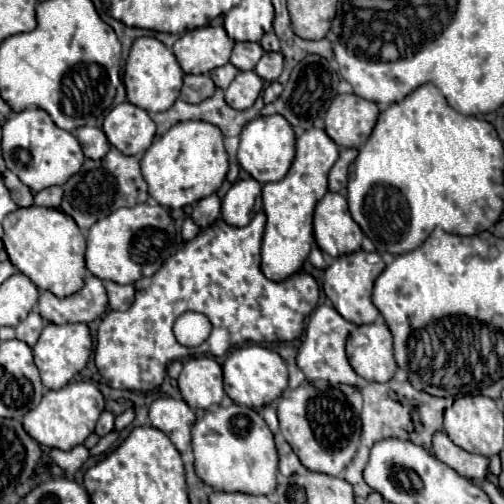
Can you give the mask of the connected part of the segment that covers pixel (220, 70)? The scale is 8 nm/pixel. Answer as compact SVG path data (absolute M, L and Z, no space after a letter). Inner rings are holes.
M227 63L227 65L223 65L223 67L217 67L217 69L213 71L217 87L227 89L227 87L231 85L231 81L235 79L235 75L237 75L237 73L239 73L239 71L237 71L237 69L235 69L231 63Z

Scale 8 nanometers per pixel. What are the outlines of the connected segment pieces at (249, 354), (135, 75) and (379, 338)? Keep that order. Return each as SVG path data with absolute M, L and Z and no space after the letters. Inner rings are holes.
M259 345L237 347L229 353L229 357L223 363L223 383L225 383L225 393L235 403L255 409L269 405L283 395L283 391L287 389L287 367L283 359L267 347Z
M139 37L135 39L131 53L125 63L123 85L127 91L127 101L145 109L147 113L161 113L173 107L179 97L183 85L183 71L175 59L175 55L155 37Z
M361 325L346 342L346 354L357 375L365 381L387 383L397 363L393 359L393 335L387 325Z

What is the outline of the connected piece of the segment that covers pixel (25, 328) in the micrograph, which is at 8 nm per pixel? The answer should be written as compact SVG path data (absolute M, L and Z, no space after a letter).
M33 309L33 311L29 313L29 317L17 325L17 329L15 329L15 331L17 331L17 339L23 341L23 343L27 343L29 347L33 347L33 345L37 343L39 335L41 335L43 327L45 327L45 321L43 321L41 315Z

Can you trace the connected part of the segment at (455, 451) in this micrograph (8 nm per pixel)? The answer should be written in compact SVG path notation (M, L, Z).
M443 431L435 433L435 437L433 437L433 455L439 461L443 461L445 465L449 465L453 471L457 471L461 477L467 477L475 483L485 481L485 477L489 473L489 459L487 457L463 451Z

